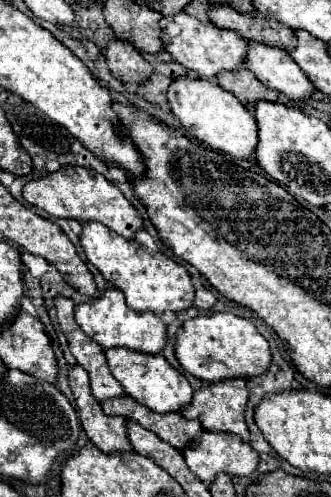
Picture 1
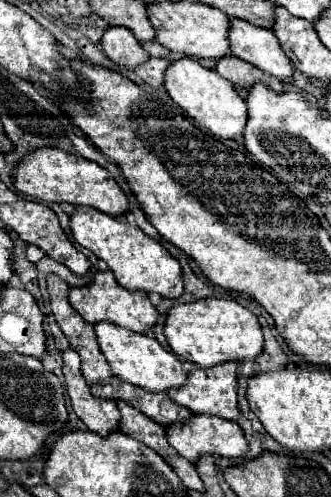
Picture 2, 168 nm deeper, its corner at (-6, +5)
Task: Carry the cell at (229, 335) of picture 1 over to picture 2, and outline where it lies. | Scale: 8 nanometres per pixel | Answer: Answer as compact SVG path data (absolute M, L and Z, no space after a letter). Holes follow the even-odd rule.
M206 298L190 304L176 304L168 312L164 334L174 354L188 362L194 362L200 368L218 366L228 360L254 360L258 358L258 354L262 354L264 346L262 326L258 324L258 318L238 302L224 298Z

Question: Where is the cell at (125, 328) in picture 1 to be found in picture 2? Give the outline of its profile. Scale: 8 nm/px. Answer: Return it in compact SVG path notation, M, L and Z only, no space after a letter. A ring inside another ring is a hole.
M110 270L96 274L96 278L82 288L72 288L70 290L70 304L74 306L74 310L90 324L98 324L98 322L110 322L116 324L118 328L126 328L132 332L142 332L142 334L150 334L158 322L158 310L152 306L148 294L132 294L128 290L124 290L114 274Z

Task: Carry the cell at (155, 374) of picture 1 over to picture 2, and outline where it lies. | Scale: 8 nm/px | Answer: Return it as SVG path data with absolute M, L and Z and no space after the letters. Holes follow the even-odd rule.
M110 322L94 326L94 332L102 354L106 356L114 376L118 376L120 380L144 388L148 392L168 392L170 388L180 388L186 384L188 374L184 372L182 362L172 352L166 352L154 336L118 330L118 326L110 326Z

